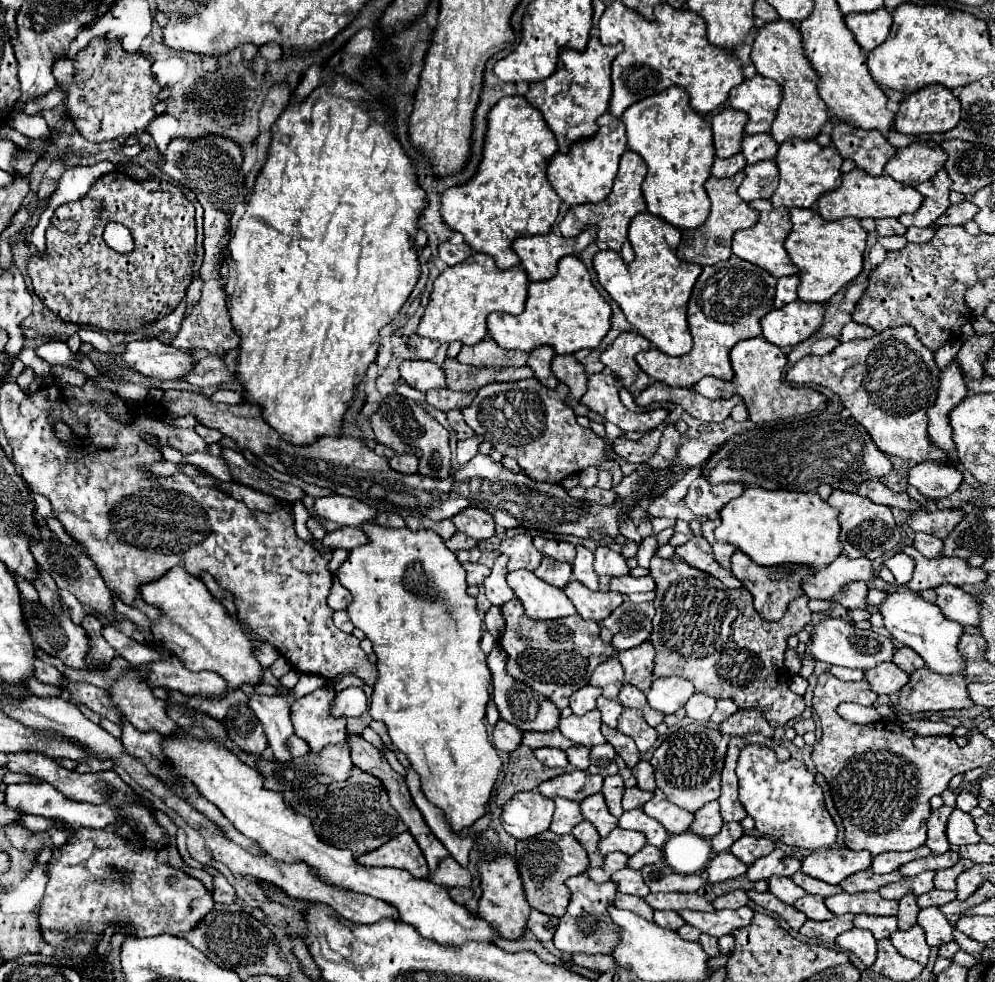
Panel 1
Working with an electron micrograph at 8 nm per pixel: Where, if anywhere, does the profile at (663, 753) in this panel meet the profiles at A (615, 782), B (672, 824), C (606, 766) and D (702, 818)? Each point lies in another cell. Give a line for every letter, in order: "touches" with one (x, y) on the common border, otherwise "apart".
A: apart
B: touches (674, 802)
C: apart
D: touches (704, 804)

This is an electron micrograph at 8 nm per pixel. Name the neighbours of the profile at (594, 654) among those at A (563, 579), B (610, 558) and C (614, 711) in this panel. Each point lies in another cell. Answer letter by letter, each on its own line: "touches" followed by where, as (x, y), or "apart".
A: apart
B: apart
C: apart

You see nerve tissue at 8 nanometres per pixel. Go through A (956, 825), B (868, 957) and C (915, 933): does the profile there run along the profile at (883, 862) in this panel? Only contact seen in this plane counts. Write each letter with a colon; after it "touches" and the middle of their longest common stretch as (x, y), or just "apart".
A: apart
B: apart
C: apart

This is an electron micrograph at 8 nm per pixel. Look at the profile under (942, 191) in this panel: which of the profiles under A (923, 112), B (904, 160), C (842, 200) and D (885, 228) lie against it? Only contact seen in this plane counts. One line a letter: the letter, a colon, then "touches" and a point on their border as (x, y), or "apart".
A: apart
B: touches (928, 178)
C: touches (919, 205)
D: touches (901, 223)

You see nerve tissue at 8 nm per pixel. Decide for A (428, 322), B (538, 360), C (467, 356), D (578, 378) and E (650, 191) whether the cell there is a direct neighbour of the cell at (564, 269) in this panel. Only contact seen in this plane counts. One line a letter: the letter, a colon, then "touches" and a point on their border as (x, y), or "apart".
A: touches (507, 312)
B: touches (543, 345)
C: touches (506, 348)
D: touches (565, 353)
E: apart

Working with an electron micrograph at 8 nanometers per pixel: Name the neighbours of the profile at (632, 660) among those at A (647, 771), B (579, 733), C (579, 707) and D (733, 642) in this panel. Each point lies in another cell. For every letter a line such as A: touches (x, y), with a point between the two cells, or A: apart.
A: apart
B: apart
C: apart
D: touches (655, 656)

